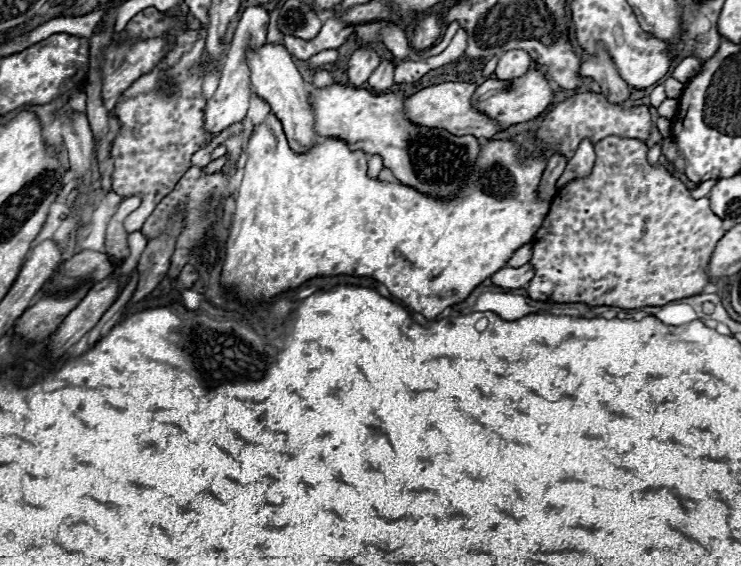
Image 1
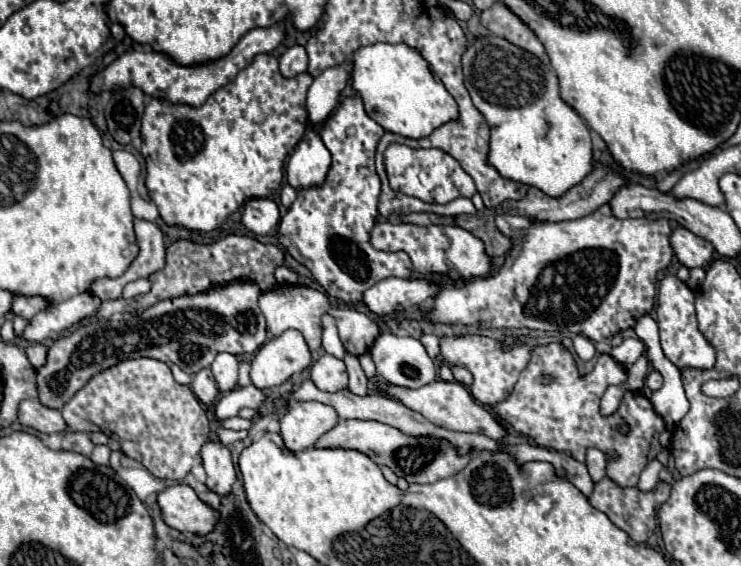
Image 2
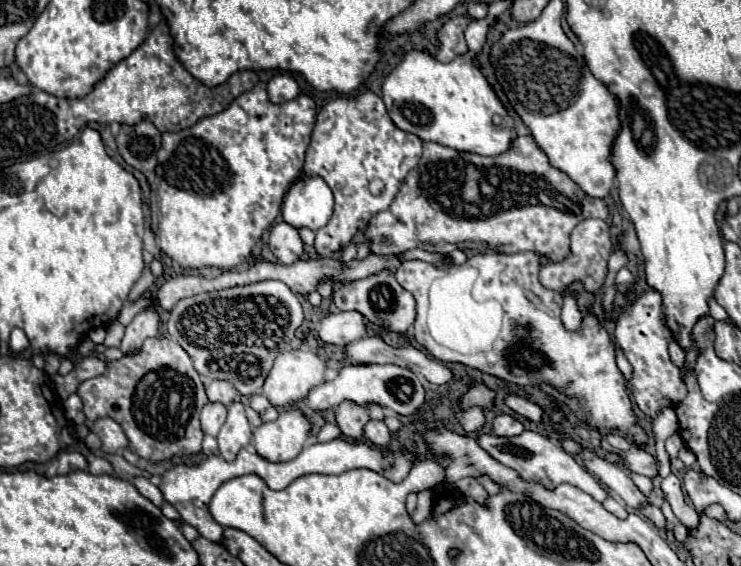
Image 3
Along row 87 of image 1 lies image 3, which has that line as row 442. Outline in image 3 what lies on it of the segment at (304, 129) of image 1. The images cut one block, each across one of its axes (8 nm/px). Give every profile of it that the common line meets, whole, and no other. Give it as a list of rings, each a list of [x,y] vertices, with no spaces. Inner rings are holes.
[[[298,408],[280,412],[276,422],[264,422],[252,432],[252,446],[270,462],[286,462],[298,456],[308,440],[310,422]]]

